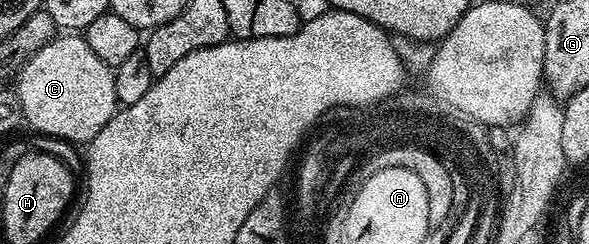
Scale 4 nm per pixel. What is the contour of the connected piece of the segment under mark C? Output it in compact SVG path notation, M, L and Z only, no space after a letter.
M63 33L49 41L45 49L36 53L19 70L18 83L19 108L23 111L26 126L31 126L43 135L52 135L55 139L68 139L71 143L83 143L82 145L90 144L91 139L101 133L101 129L114 117L117 110L114 70L89 49L86 38L79 33Z

